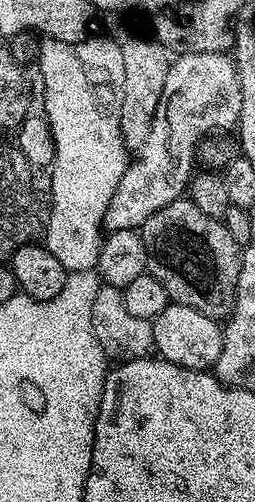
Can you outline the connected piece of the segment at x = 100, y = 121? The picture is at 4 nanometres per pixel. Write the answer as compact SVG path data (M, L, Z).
M87 37L81 43L46 41L38 63L42 66L42 87L46 118L54 136L54 170L50 176L50 214L44 232L44 246L64 265L67 273L97 268L104 240L106 210L128 166L128 148L122 142L120 101L124 89L122 48L110 39Z

